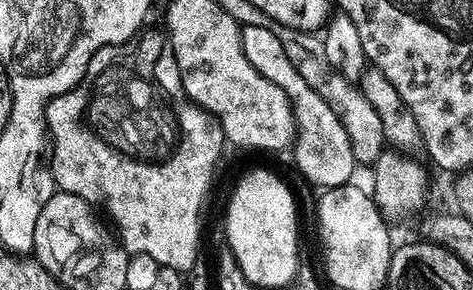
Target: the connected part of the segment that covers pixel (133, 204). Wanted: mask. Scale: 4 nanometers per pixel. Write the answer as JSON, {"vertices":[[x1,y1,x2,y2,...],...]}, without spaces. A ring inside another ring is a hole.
{"vertices":[[140,31,133,39,126,40,124,44,104,46,101,50,97,50,97,54,93,54,93,58,89,62,87,73,83,75,83,81,73,90,69,90,49,102,47,130,51,139,49,144,51,176,55,180,58,191,77,194,88,204,98,206,100,209,103,207,111,215,112,221,110,220,110,223,117,233,117,239,127,249,128,253,147,254,159,264,160,269,172,268,175,272,187,274,194,267,195,260,201,256,201,250,199,250,199,215,203,212,203,203,207,200,207,191,210,190,211,179,215,176,215,163,218,162,223,148,225,149,225,137,218,118,205,111,200,104,195,104,185,94,177,66,177,58,173,54,173,46,166,31,147,31]]}

